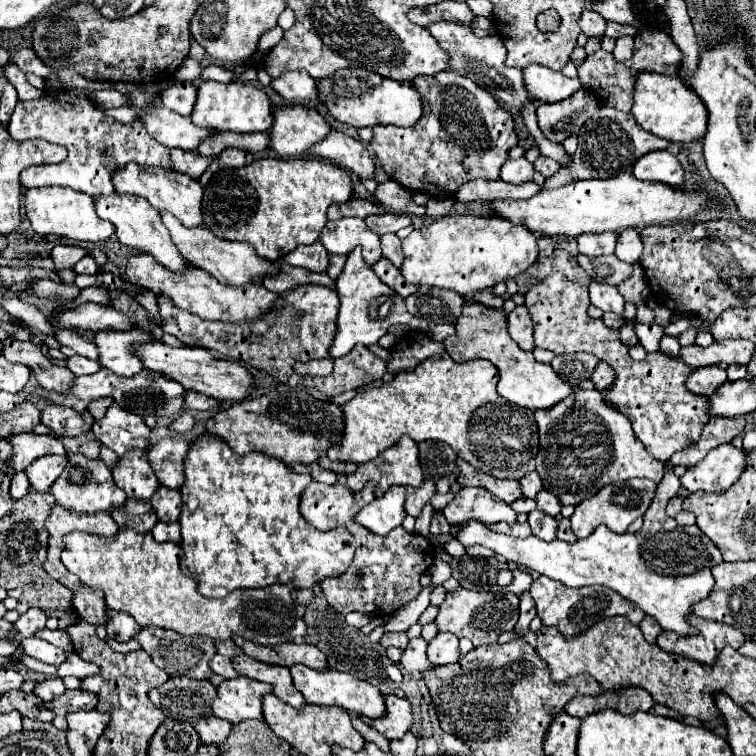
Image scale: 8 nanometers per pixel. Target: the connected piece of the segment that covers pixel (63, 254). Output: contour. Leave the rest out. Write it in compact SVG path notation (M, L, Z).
M57 245L51 251L51 259L57 271L61 269L73 269L77 261L81 261L87 255L87 249L75 247L75 245Z

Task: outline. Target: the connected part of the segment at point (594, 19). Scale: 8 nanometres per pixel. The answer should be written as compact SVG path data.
M587 9L579 19L579 27L581 27L581 33L587 37L601 37L605 33L605 19L597 11Z

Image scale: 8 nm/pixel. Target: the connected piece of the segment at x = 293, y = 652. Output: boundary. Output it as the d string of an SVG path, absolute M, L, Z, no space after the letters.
M283 643L273 647L261 647L261 661L281 667L293 667L293 665L307 665L311 669L327 669L325 655L307 643Z

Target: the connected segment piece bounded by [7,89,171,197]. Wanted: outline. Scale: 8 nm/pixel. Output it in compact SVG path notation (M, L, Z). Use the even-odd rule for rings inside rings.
M69 89L47 93L45 97L35 101L17 101L7 129L13 139L45 139L67 147L69 151L63 163L25 169L21 173L21 183L27 189L55 185L99 197L115 193L113 173L131 161L171 169L171 149L151 139L143 123L119 123L113 117L105 115L87 95L75 95Z

